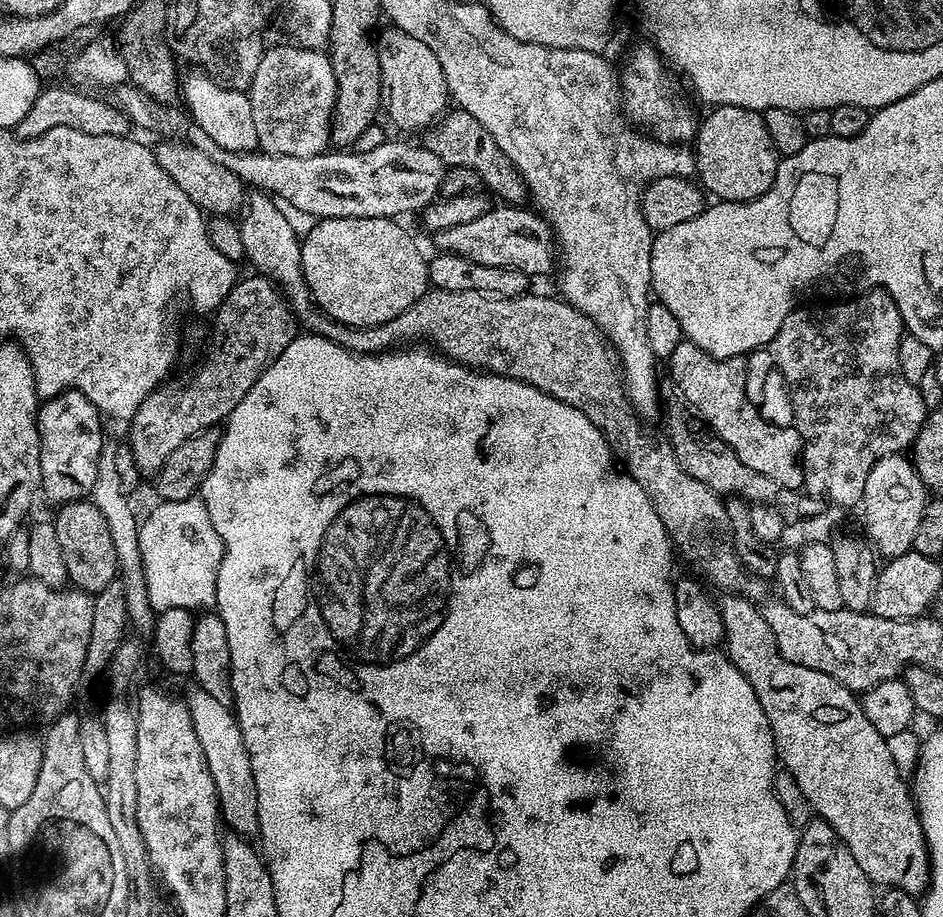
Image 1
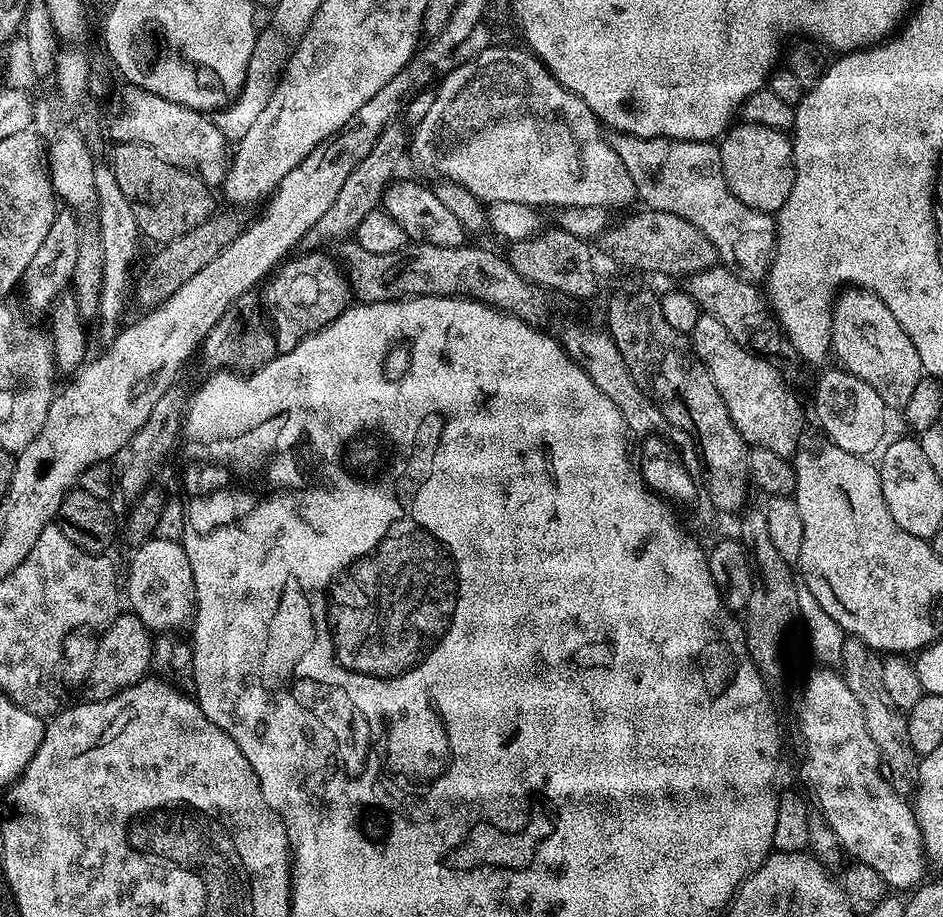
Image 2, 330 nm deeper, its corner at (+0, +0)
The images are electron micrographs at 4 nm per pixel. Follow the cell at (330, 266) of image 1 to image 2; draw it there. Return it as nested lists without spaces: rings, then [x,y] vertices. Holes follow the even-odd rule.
[[[317,250],[300,254],[297,260],[289,259],[267,281],[268,289],[264,292],[264,300],[268,303],[266,316],[276,334],[277,353],[294,350],[298,342],[315,332],[321,332],[353,303],[354,295],[345,269],[341,265],[339,268],[330,257],[323,256],[324,254],[323,251]]]

